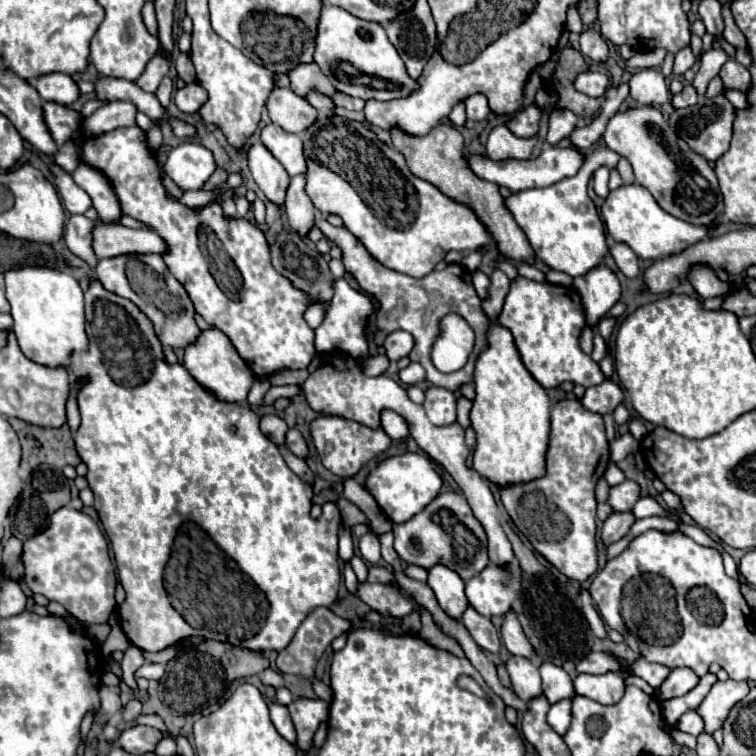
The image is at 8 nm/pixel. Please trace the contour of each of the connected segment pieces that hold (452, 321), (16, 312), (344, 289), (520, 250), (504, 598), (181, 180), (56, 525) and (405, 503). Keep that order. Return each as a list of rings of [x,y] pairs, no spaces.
[[[458,314],[440,320],[440,332],[432,344],[432,362],[440,372],[460,370],[474,348],[474,332]]]
[[[26,266],[6,272],[6,298],[22,352],[44,366],[66,366],[74,350],[86,350],[84,298],[80,284],[60,268]]]
[[[336,278],[334,284],[334,296],[328,308],[328,314],[324,318],[324,322],[316,328],[316,350],[318,352],[330,352],[334,348],[350,354],[352,358],[364,362],[370,358],[370,350],[368,350],[368,326],[370,326],[370,318],[374,314],[374,302],[368,294],[354,290],[344,278]]]
[[[440,122],[426,136],[410,136],[394,126],[394,128],[390,128],[390,136],[392,136],[392,146],[404,154],[406,164],[414,176],[438,186],[446,196],[450,196],[458,202],[466,202],[466,206],[474,206],[474,210],[478,210],[478,218],[482,218],[482,222],[486,222],[486,226],[490,226],[490,234],[492,234],[494,242],[498,244],[498,250],[502,252],[502,256],[512,258],[512,260],[524,260],[524,262],[534,260],[534,252],[530,250],[530,244],[528,244],[524,232],[520,230],[520,226],[512,218],[510,210],[506,208],[498,186],[478,178],[472,172],[468,158],[466,158],[464,138],[452,124]]]
[[[518,558],[508,564],[488,564],[480,574],[466,582],[470,606],[486,618],[504,616],[518,598],[522,570]]]
[[[182,142],[166,158],[164,172],[182,188],[182,190],[198,190],[216,170],[214,154],[196,142]]]
[[[70,506],[58,508],[50,516],[48,528],[24,542],[22,564],[22,580],[32,592],[60,602],[76,620],[86,626],[104,624],[116,606],[116,572],[110,560],[106,538],[98,524],[82,510],[74,510]]]
[[[410,452],[386,458],[384,462],[378,464],[376,470],[372,470],[372,474],[366,480],[366,488],[372,492],[378,506],[386,512],[386,516],[394,524],[402,524],[412,516],[416,516],[418,512],[422,512],[438,496],[440,486],[442,478],[432,468],[430,458],[426,458],[424,454],[410,454]]]

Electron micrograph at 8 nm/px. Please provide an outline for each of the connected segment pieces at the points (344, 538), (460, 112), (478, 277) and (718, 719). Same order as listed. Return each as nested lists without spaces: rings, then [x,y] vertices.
[[[340,526],[338,536],[340,536],[338,556],[340,556],[344,562],[348,562],[348,560],[352,558],[352,554],[354,554],[354,550],[352,550],[352,534],[350,534],[350,530],[348,530],[346,526]]]
[[[462,100],[452,108],[452,112],[448,114],[448,118],[450,118],[450,122],[452,122],[454,126],[464,126],[464,122],[466,122],[466,112],[464,112],[464,102],[462,102]]]
[[[480,270],[472,273],[472,284],[480,299],[483,300],[488,296],[488,288],[490,286],[490,278]]]
[[[726,680],[726,682],[716,682],[708,696],[704,698],[704,724],[706,732],[714,732],[722,726],[726,720],[730,708],[740,702],[748,694],[748,684],[746,682],[736,682],[736,680]]]

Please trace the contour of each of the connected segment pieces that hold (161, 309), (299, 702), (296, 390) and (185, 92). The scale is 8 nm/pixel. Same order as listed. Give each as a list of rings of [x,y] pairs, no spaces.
[[[122,254],[98,260],[96,276],[106,286],[106,290],[130,298],[154,322],[154,330],[158,338],[162,338],[162,344],[172,348],[184,348],[200,334],[200,328],[192,318],[194,306],[184,286],[168,272],[160,254]]]
[[[294,698],[288,706],[292,722],[298,732],[298,746],[302,750],[308,750],[312,746],[314,732],[318,730],[320,722],[328,718],[328,702],[324,700],[310,700],[310,698]]]
[[[272,386],[272,388],[266,392],[264,402],[266,402],[266,404],[272,404],[272,402],[278,400],[278,398],[294,398],[294,396],[298,396],[300,392],[302,392],[300,386]]]
[[[190,82],[184,88],[178,88],[176,90],[174,102],[186,114],[198,112],[198,108],[206,102],[206,90],[198,82]]]

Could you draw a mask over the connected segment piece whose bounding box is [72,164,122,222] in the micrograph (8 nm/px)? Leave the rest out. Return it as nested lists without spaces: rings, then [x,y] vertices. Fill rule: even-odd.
[[[80,164],[74,170],[72,178],[82,190],[88,192],[102,222],[120,222],[122,212],[118,206],[118,198],[114,198],[114,190],[110,190],[110,184],[106,182],[106,178],[102,178],[102,174],[98,174],[98,170]]]

